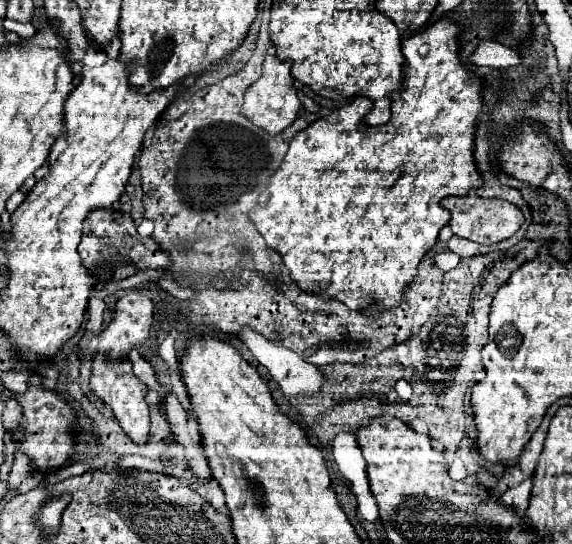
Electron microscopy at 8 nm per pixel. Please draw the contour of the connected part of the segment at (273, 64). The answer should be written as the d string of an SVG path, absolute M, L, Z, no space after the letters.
M267 55L263 61L261 77L245 91L245 103L241 107L241 115L245 115L257 127L265 129L271 135L277 135L285 127L289 127L297 119L299 109L301 109L301 101L293 87L293 77L289 69L291 69L291 61L281 61L275 55Z

